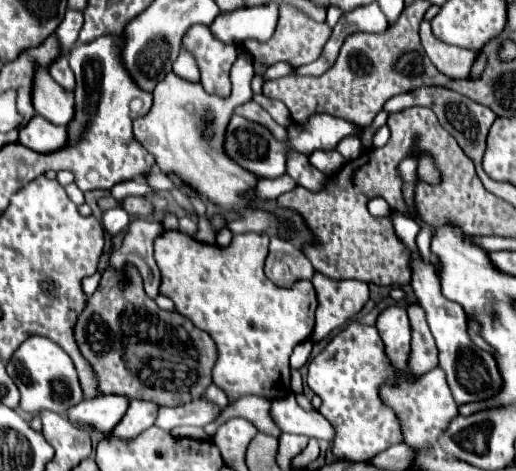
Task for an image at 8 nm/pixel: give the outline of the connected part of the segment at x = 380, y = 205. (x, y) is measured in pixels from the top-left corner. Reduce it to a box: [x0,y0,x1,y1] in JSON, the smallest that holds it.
[369,197,391,219]

